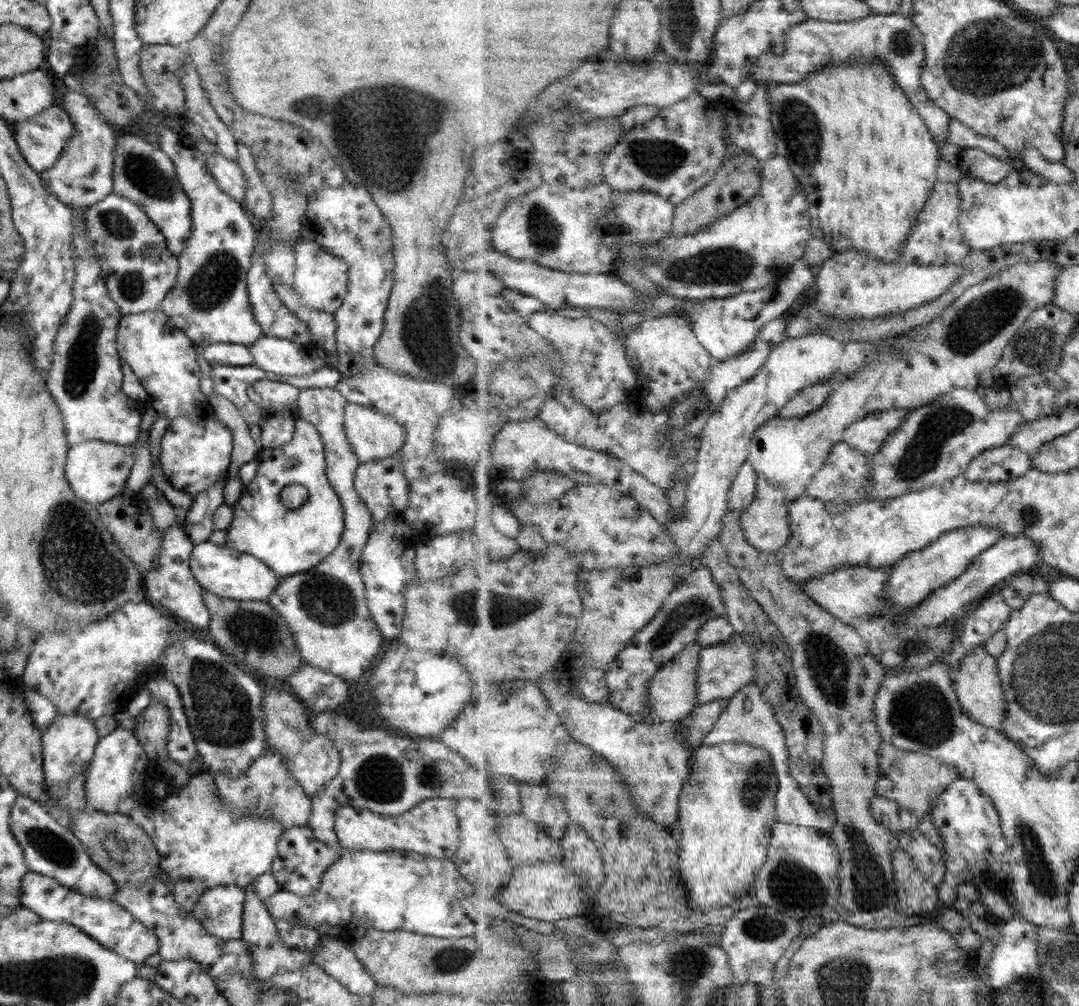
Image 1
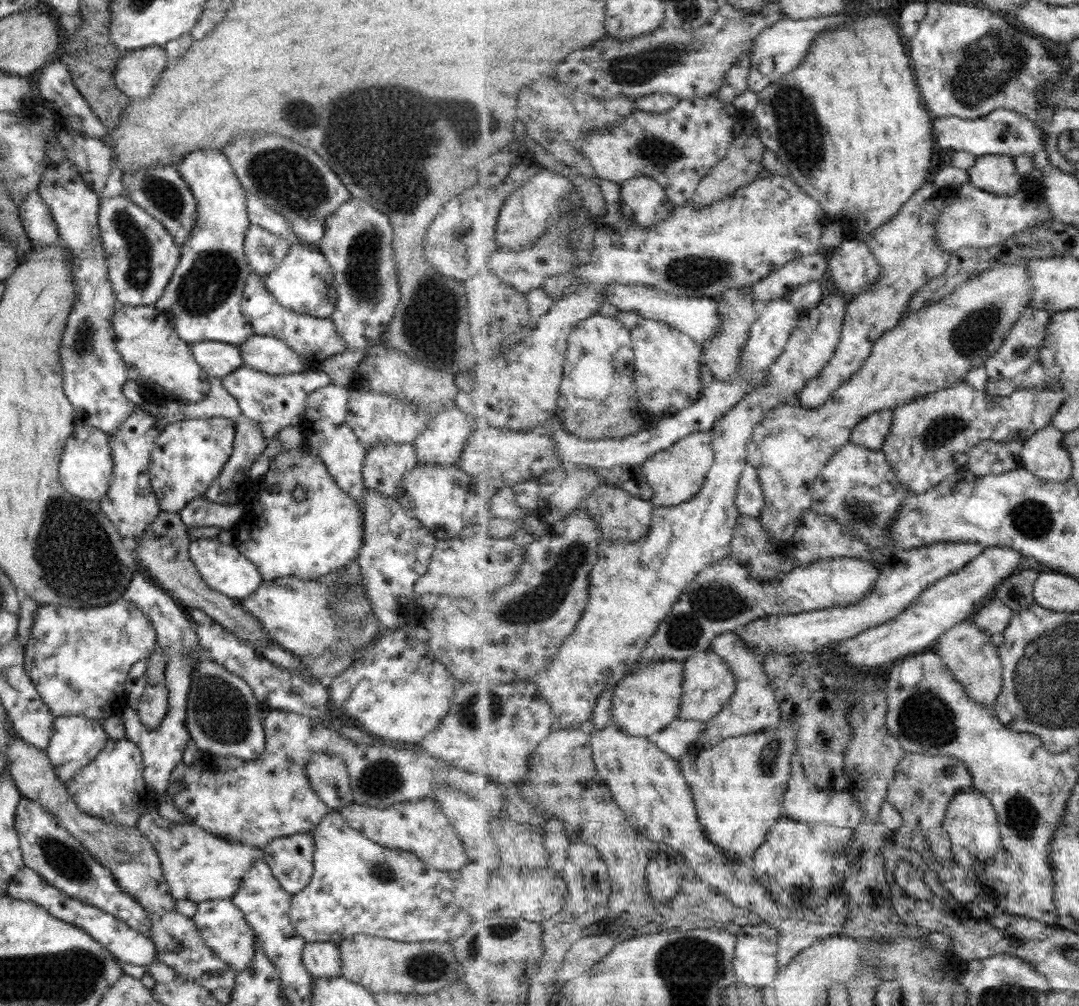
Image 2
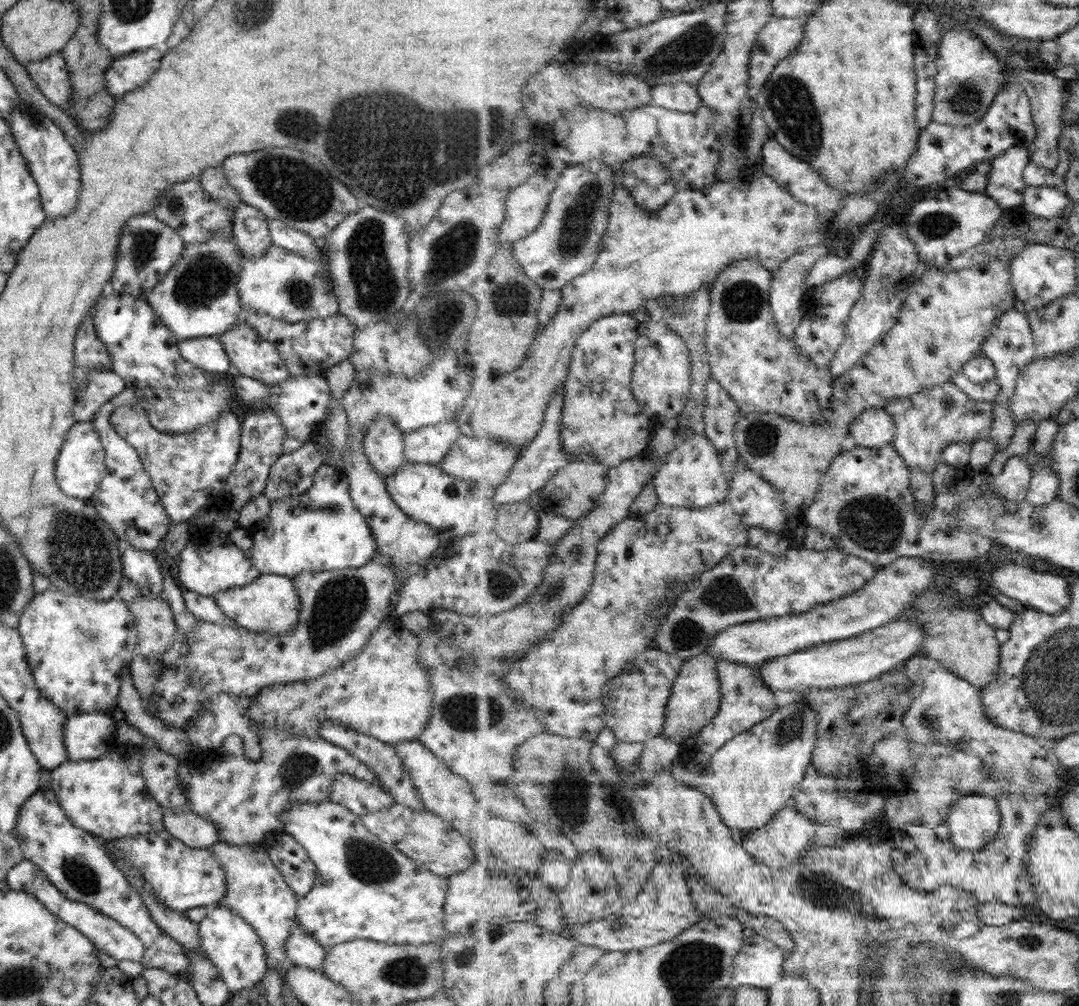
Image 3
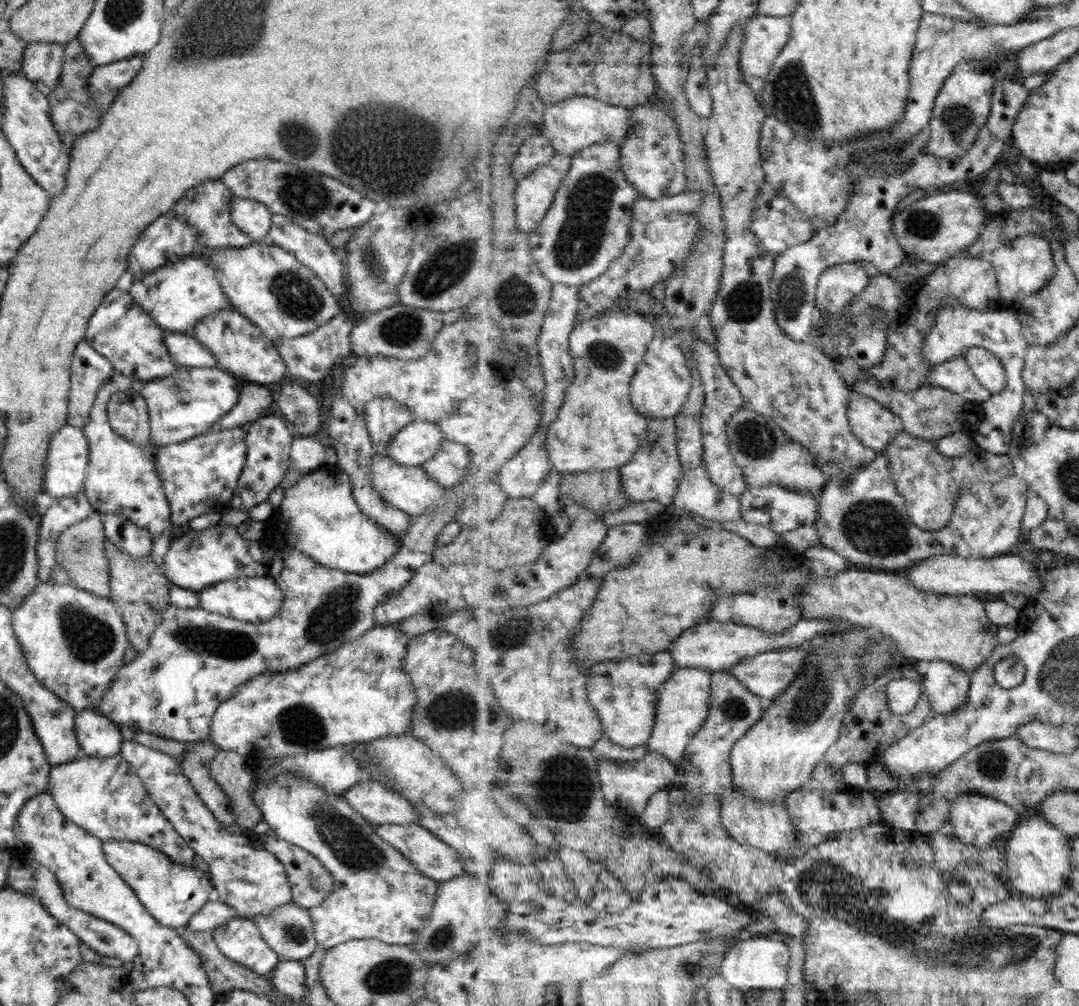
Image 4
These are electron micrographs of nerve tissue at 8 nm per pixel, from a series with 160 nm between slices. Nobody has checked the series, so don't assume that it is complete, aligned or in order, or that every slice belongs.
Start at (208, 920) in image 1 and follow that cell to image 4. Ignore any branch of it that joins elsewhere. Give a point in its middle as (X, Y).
(239, 940)

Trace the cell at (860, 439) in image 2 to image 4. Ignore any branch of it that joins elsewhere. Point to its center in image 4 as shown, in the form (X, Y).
(877, 427)

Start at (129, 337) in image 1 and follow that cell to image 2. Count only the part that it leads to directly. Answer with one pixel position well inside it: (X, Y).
(154, 356)

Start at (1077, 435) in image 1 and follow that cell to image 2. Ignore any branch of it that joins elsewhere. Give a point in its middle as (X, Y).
(1045, 455)

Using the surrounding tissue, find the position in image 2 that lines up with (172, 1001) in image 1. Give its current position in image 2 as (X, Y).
(172, 1001)

